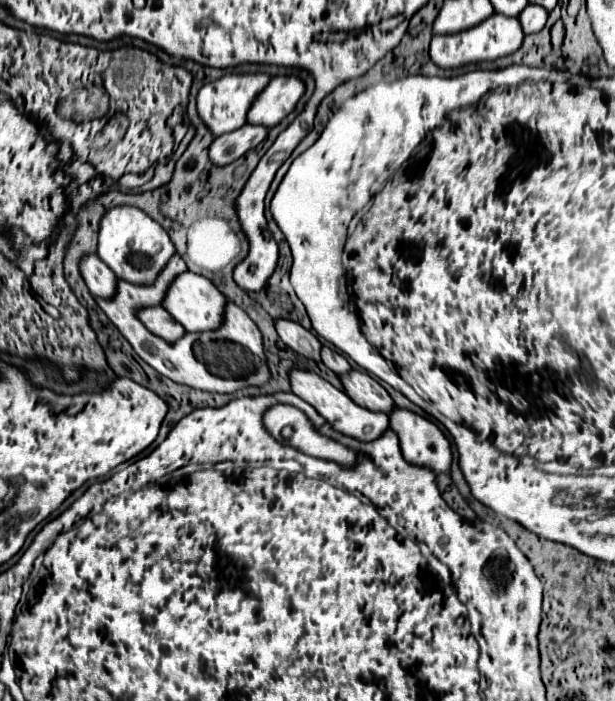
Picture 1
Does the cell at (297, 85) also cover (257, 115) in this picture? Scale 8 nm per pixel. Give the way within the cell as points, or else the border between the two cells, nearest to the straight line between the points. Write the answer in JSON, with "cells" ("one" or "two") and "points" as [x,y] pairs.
{"cells":"one","points":[[283,98]]}

